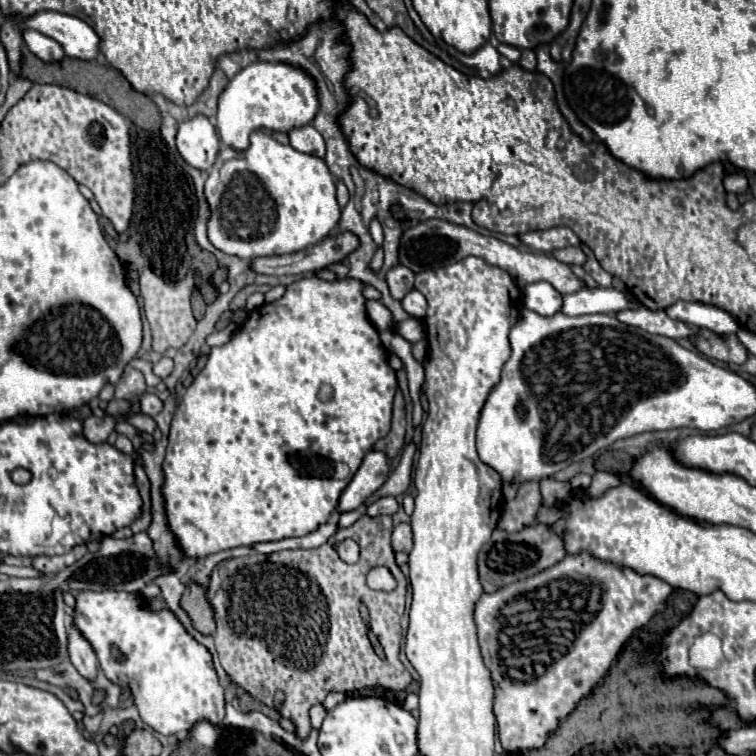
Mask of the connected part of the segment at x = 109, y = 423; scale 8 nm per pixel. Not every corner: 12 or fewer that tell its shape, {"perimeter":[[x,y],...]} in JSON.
{"perimeter":[[90,416],[82,422],[84,436],[100,444],[114,428],[114,418]]}

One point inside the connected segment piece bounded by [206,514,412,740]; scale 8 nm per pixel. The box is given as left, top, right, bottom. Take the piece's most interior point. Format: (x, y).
(302, 634)

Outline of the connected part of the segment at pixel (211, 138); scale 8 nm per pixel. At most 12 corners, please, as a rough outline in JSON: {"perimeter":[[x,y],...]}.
{"perimeter":[[206,116],[178,126],[186,164],[208,172],[220,138]]}

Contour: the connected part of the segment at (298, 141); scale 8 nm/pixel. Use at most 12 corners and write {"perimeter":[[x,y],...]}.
{"perimeter":[[314,126],[288,132],[290,146],[318,158],[326,156],[324,138]]}

